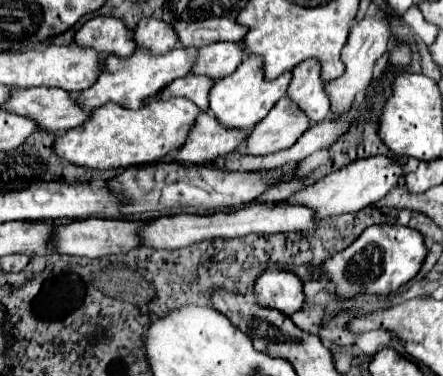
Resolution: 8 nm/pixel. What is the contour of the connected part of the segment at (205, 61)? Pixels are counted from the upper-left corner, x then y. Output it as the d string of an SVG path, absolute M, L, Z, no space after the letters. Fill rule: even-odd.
M230 41L212 43L200 49L200 55L192 73L220 79L224 75L230 75L244 61L246 55L248 53L242 47L242 43L230 43Z

